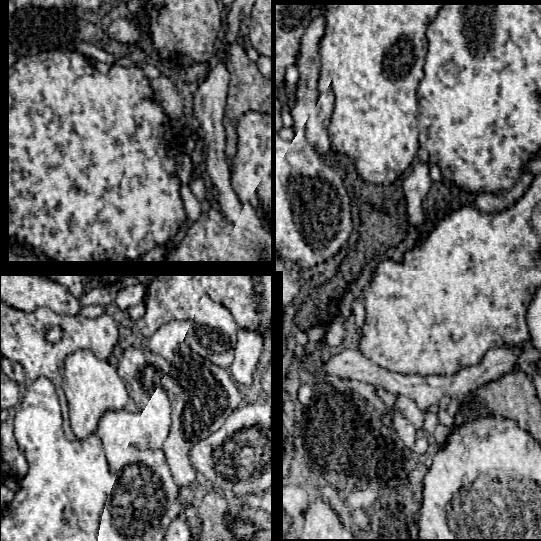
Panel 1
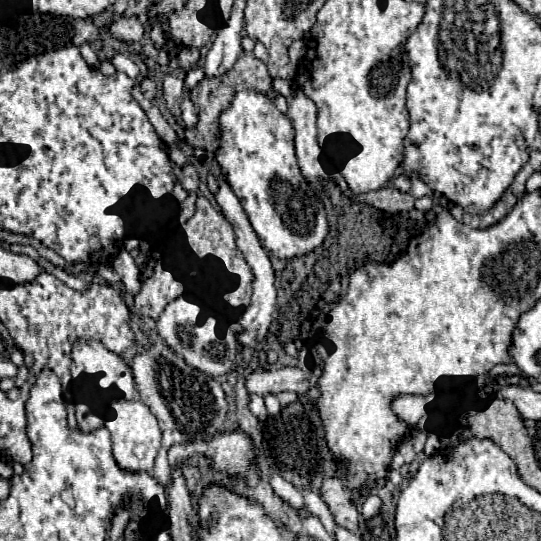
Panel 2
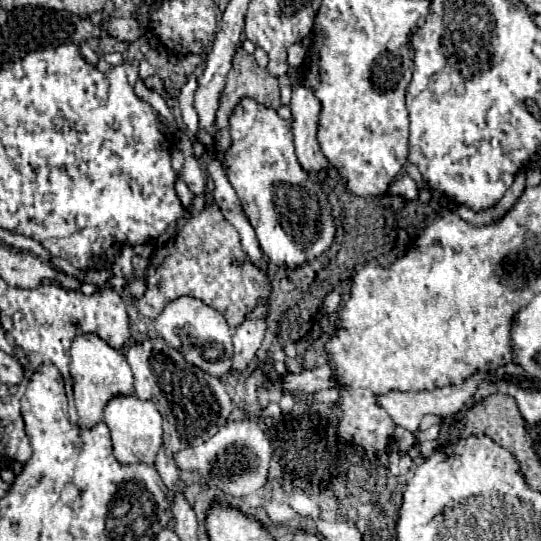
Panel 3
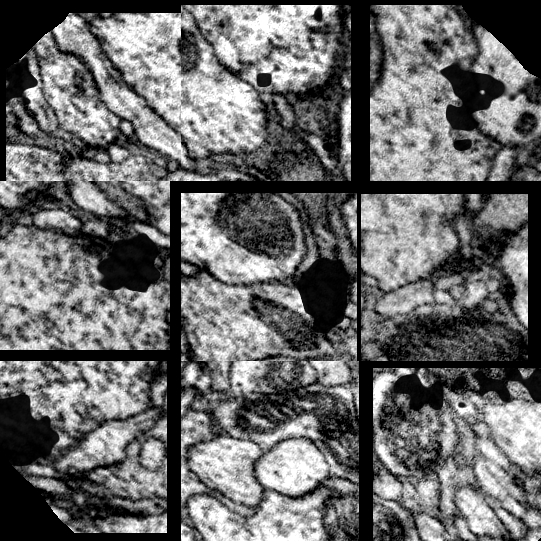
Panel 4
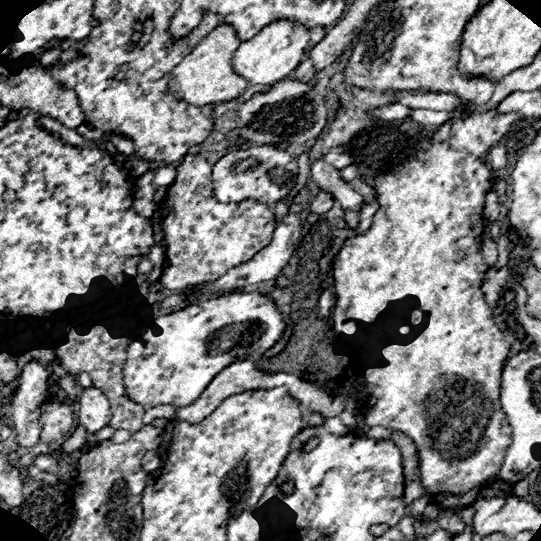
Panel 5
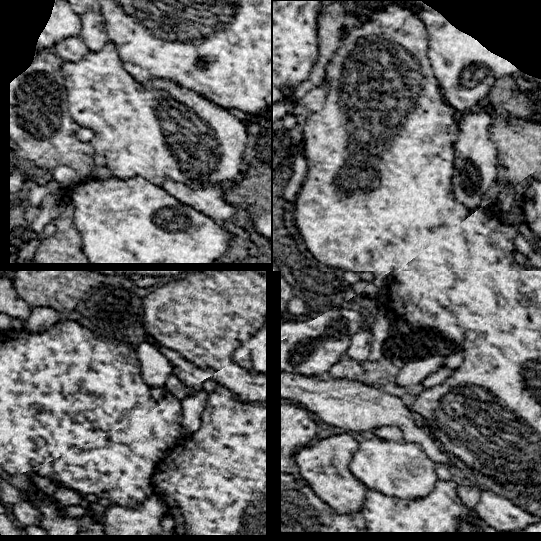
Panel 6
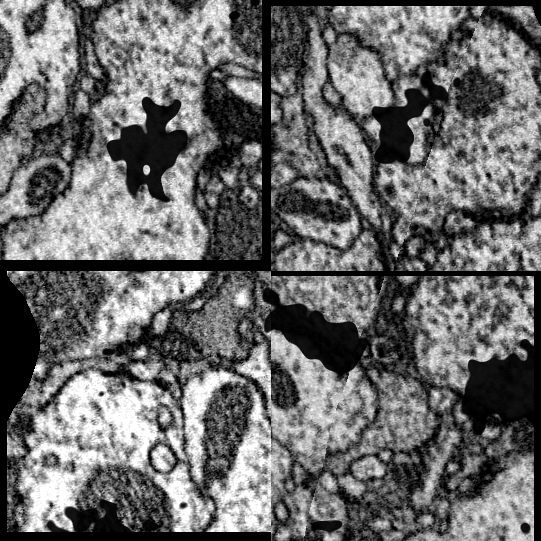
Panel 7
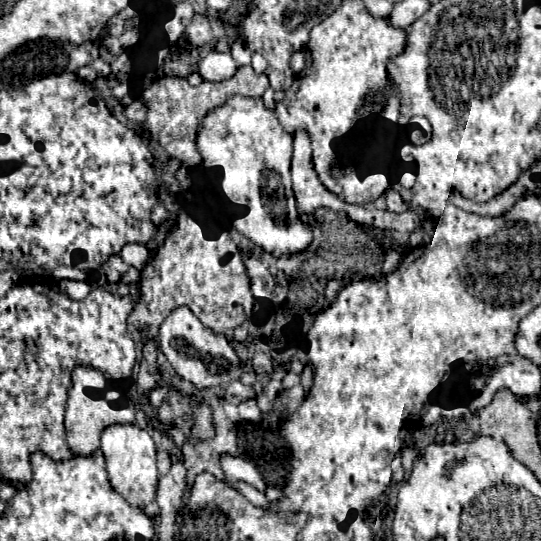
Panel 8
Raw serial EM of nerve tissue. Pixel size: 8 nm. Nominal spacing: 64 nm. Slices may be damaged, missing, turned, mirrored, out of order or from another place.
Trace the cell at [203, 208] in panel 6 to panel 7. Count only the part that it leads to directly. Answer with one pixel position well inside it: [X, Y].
[256, 367]

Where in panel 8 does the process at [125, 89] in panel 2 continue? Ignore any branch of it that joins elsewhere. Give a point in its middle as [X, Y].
[53, 180]

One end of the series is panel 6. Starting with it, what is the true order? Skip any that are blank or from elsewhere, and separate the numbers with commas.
6, 7, 8, 5, 2, 3, 1, 4

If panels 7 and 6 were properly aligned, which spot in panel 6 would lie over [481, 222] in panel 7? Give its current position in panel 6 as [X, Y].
[173, 445]

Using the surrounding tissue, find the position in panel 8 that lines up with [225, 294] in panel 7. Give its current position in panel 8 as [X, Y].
[320, 276]

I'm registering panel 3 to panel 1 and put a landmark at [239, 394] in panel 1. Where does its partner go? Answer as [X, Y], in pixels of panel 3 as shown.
[233, 403]

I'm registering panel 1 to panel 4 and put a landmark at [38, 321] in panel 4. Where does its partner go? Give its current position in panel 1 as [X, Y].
[82, 146]

